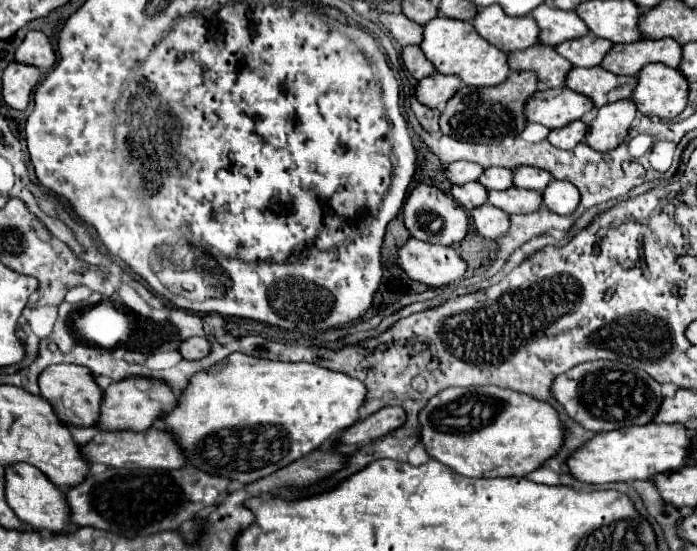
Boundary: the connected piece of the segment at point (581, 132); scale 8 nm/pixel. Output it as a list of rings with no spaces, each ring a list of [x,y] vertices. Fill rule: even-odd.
[[[576,120],[560,130],[552,130],[548,136],[548,142],[556,148],[568,150],[568,148],[574,148],[576,144],[580,144],[586,138],[586,132],[588,132],[588,126],[582,120]]]

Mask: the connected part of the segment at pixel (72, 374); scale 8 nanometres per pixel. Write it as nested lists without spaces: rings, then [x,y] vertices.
[[[76,364],[48,366],[38,376],[38,384],[40,384],[40,394],[52,404],[52,408],[54,408],[60,422],[70,424],[70,426],[90,428],[98,420],[98,408],[100,408],[102,390],[92,380],[92,374],[90,374],[88,368],[76,366]]]

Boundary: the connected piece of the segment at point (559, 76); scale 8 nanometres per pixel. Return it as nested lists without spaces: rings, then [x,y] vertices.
[[[536,44],[522,52],[510,52],[508,62],[512,70],[534,70],[540,80],[540,88],[564,86],[564,76],[572,70],[572,64],[564,60],[554,46]]]

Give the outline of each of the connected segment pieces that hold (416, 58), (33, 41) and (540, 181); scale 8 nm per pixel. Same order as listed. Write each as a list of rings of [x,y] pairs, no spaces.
[[[406,46],[402,50],[402,58],[416,80],[432,76],[436,72],[436,68],[432,68],[432,62],[424,56],[424,52],[420,52],[420,46]]]
[[[36,30],[28,32],[24,42],[20,44],[20,48],[16,50],[16,62],[34,64],[40,70],[48,72],[56,62],[56,56],[54,56],[48,36],[42,32],[36,32]]]
[[[520,166],[514,172],[514,186],[518,186],[518,188],[542,192],[550,180],[552,180],[552,176],[548,172],[540,170],[540,168],[532,168],[532,166]]]

